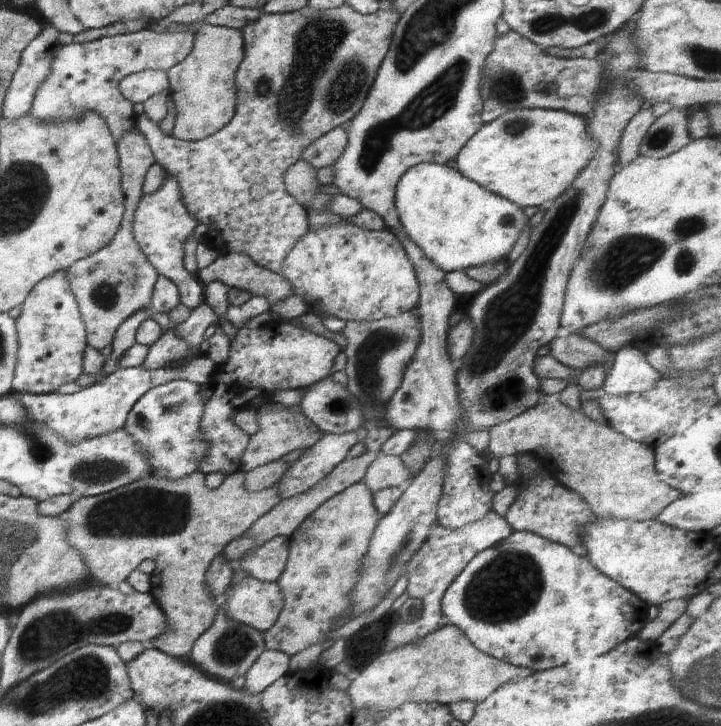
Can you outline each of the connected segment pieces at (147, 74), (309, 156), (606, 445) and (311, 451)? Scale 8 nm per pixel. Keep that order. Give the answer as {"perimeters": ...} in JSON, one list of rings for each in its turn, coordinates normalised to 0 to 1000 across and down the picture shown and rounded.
{"perimeters":[[[[214,95],[191,96],[179,102],[165,113],[169,132],[184,145],[198,143],[214,131],[222,131],[234,124],[234,107],[229,98]]],[[[462,176],[426,201],[419,208],[417,218],[438,233],[463,229],[483,198],[483,189],[477,176]]],[[[774,541],[757,544],[748,558],[706,580],[682,587],[677,598],[680,603],[677,618],[681,624],[691,629],[698,627],[739,628],[763,650],[766,658],[792,676],[800,678],[829,715],[907,716],[911,708],[943,683],[940,674],[921,667],[911,657],[906,617],[867,602],[846,588],[842,581],[838,585],[824,581],[807,565],[791,565],[778,552]]],[[[483,594],[474,598],[449,596],[438,612],[426,618],[413,634],[402,639],[390,663],[383,665],[390,686],[398,687],[422,680],[438,669],[455,656],[456,650],[460,650],[466,642],[483,631],[485,618],[499,606],[499,599],[501,596],[495,594]]]]}

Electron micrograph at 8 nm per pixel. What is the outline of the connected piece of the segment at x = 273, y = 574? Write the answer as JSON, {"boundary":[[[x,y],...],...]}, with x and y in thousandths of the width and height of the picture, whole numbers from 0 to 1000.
{"boundary":[[[388,737],[358,753],[348,767],[333,769],[333,782],[359,800],[380,803],[395,787],[399,764],[401,740]]]}

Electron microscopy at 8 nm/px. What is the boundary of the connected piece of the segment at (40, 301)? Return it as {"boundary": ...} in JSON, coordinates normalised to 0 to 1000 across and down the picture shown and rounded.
{"boundary":[[[92,375],[60,383],[31,417],[29,433],[22,442],[25,482],[24,500],[15,526],[17,540],[64,543],[72,541],[85,529],[103,526],[115,514],[117,483],[121,478],[118,444],[114,441],[110,421],[96,395]]]}

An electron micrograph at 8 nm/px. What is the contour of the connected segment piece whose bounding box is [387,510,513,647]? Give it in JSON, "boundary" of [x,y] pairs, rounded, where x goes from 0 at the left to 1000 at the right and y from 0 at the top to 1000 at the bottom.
{"boundary":[[[687,704],[673,708],[666,718],[650,719],[638,727],[616,727],[606,719],[598,725],[592,744],[583,752],[581,760],[564,777],[559,792],[566,791],[566,806],[562,811],[566,821],[585,826],[585,848],[577,857],[549,858],[541,873],[540,882],[549,891],[569,888],[592,873],[613,865],[621,858],[612,844],[612,824],[621,807],[638,791],[644,781],[663,763],[681,752],[691,751],[710,736],[712,727]]]}

